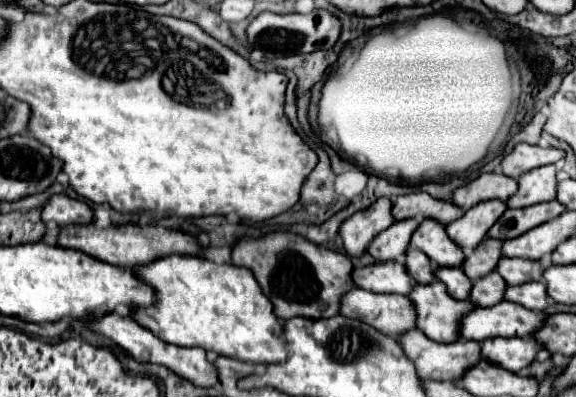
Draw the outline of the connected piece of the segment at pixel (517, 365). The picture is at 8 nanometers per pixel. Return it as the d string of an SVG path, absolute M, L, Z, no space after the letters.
M493 337L481 343L481 359L501 365L507 371L519 373L529 367L535 353L541 345L533 339L519 339L519 337Z

